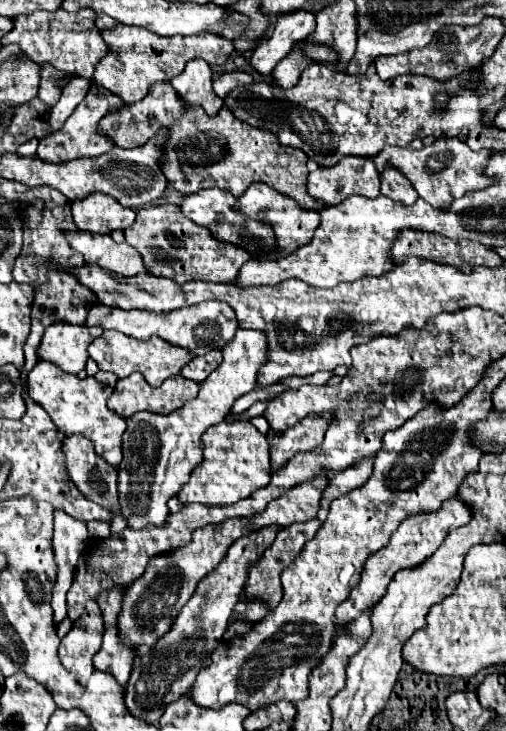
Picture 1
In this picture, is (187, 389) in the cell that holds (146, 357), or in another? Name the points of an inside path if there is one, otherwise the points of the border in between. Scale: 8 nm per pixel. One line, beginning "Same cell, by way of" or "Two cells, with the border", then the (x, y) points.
Two cells, with the border (120, 379), (127, 378), (133, 372), (138, 372), (144, 376), (145, 380), (149, 381), (149, 384), (157, 387), (161, 386), (165, 380), (180, 373)

